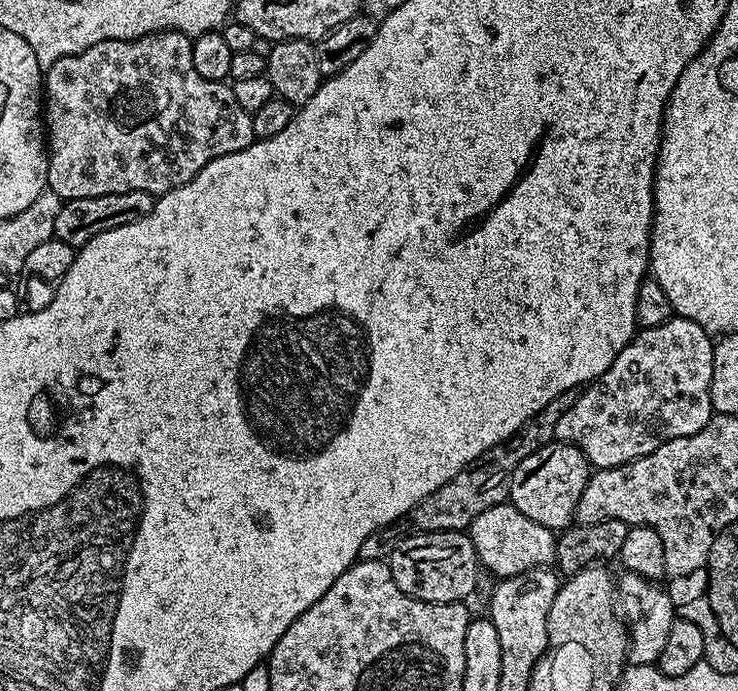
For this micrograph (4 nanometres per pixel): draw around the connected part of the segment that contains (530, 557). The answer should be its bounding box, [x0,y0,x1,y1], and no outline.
[470,502,556,578]

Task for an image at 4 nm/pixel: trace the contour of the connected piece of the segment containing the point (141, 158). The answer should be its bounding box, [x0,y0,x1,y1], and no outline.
[46,32,256,201]

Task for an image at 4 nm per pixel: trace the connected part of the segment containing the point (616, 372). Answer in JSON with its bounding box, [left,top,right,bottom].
[555,318,714,470]

